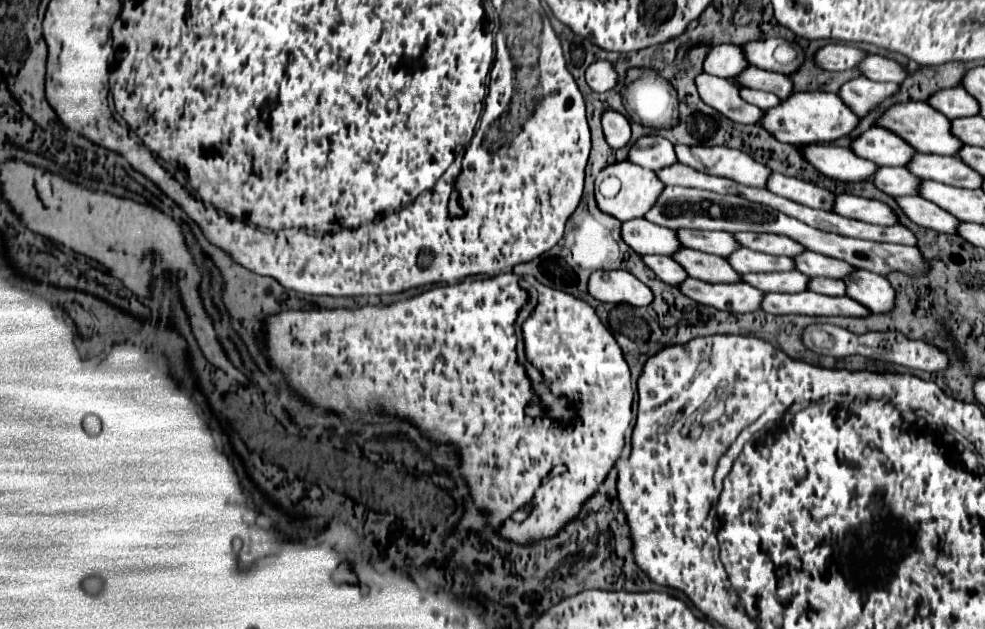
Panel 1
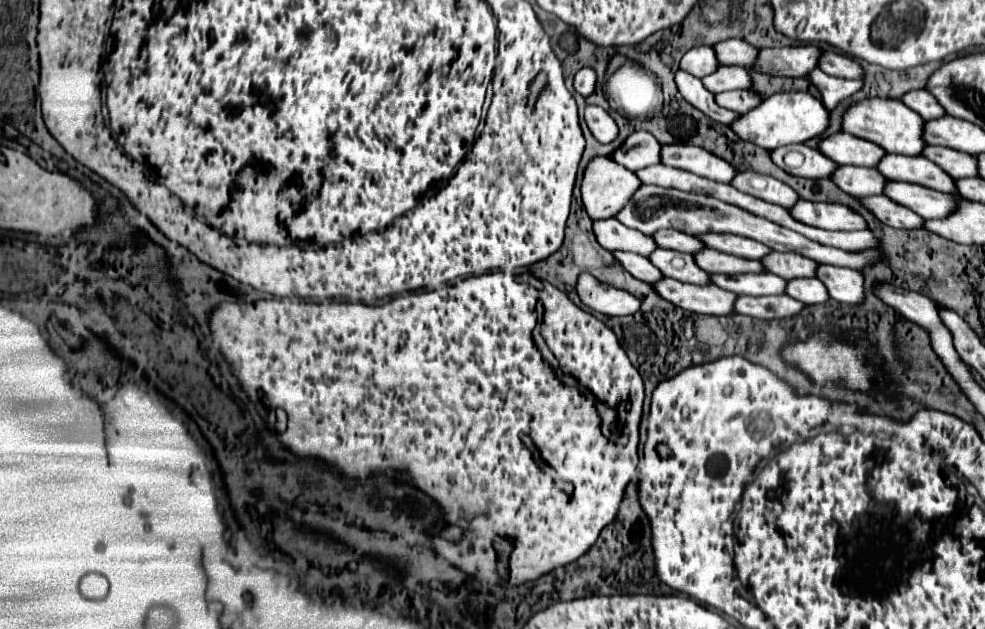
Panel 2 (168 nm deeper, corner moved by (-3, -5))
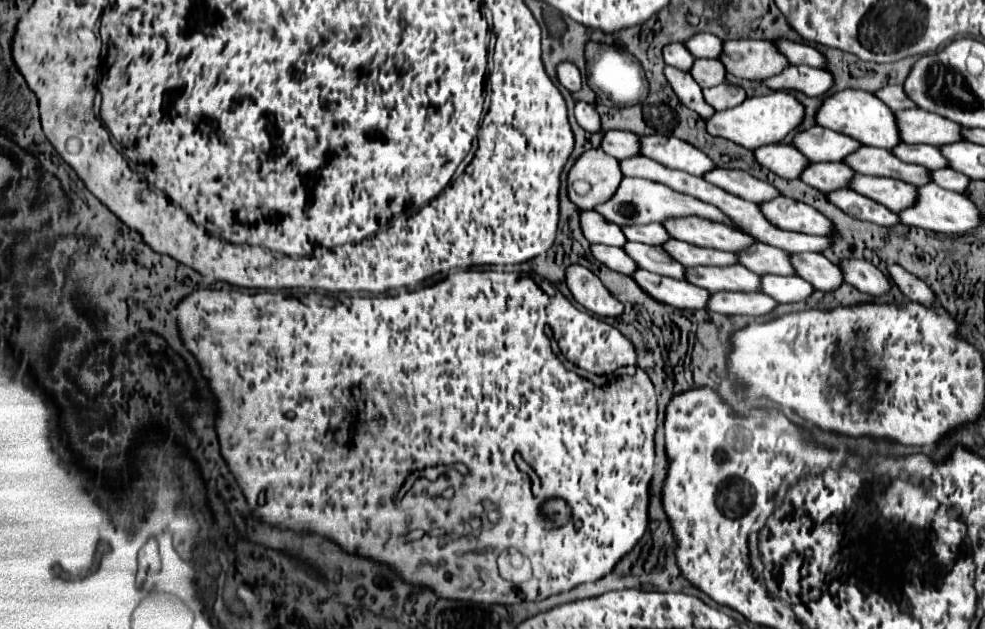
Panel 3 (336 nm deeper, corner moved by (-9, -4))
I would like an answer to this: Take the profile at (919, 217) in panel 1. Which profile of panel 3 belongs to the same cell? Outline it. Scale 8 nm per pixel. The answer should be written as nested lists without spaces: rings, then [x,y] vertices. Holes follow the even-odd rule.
[[[837,190],[837,192],[829,192],[829,198],[833,198],[833,202],[837,202],[837,206],[841,206],[841,210],[853,214],[853,218],[861,218],[879,226],[897,226],[901,224],[901,218],[897,212],[885,208],[883,204],[865,198],[863,194],[855,192],[855,190]]]

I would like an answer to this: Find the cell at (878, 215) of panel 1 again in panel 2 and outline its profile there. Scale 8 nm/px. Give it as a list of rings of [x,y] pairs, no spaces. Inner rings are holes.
[[[799,199],[795,207],[789,207],[789,211],[791,217],[799,219],[799,223],[807,223],[811,227],[823,227],[827,231],[857,231],[867,227],[865,219],[859,213],[835,203],[813,203]]]

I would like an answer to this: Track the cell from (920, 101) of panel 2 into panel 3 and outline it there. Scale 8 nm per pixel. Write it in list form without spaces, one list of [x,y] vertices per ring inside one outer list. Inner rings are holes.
[[[885,86],[881,90],[877,90],[879,98],[889,104],[893,110],[909,110],[909,108],[917,108],[917,104],[907,96],[907,92],[903,90],[903,86]]]

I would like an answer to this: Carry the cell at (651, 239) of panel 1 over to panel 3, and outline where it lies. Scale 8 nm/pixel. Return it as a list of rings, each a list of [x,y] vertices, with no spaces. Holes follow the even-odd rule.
[[[581,212],[581,228],[583,228],[583,234],[585,238],[591,242],[591,244],[607,244],[607,246],[625,246],[627,244],[627,238],[623,234],[623,230],[605,220],[599,212]]]

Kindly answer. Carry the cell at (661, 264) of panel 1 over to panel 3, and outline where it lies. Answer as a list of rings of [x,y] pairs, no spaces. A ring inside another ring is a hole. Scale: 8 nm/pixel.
[[[593,244],[591,246],[591,252],[593,252],[593,256],[599,262],[603,262],[605,266],[609,266],[615,272],[621,272],[621,274],[631,276],[639,268],[637,262],[633,258],[629,258],[629,254],[623,248],[605,246],[605,244]]]

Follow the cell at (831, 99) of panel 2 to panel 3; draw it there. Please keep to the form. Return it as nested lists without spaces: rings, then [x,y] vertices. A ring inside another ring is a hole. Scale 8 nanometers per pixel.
[[[791,66],[785,74],[777,74],[777,78],[769,78],[765,82],[771,90],[799,90],[807,96],[823,96],[833,86],[833,74],[827,70],[813,70],[809,66]]]

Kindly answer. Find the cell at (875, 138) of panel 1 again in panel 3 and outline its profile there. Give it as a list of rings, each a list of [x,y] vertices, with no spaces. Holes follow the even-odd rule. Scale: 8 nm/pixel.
[[[813,126],[807,132],[799,132],[793,144],[797,144],[797,150],[801,150],[811,162],[843,162],[849,154],[863,146],[861,142],[823,126]],[[835,156],[843,156],[843,160]]]

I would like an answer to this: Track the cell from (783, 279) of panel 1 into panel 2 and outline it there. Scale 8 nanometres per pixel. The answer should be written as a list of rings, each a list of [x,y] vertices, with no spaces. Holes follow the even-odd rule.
[[[745,273],[745,275],[711,275],[711,283],[735,295],[783,295],[787,281],[771,273]]]

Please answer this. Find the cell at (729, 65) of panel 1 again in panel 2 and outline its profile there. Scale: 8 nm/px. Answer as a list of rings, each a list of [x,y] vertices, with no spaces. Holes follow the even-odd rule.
[[[699,45],[699,47],[693,47],[693,49],[689,49],[683,57],[681,57],[681,61],[679,61],[679,69],[683,69],[683,71],[687,71],[687,73],[691,73],[693,77],[705,77],[705,75],[709,75],[711,71],[715,71],[717,69],[717,59],[715,59],[715,53],[713,53],[713,49],[711,47],[707,47],[707,45]]]

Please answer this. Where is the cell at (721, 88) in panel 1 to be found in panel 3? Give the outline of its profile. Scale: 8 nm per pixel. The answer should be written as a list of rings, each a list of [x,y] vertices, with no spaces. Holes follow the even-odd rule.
[[[667,66],[665,68],[665,76],[669,78],[671,88],[677,92],[677,96],[681,98],[681,102],[685,102],[685,106],[689,106],[691,110],[695,110],[701,118],[711,118],[715,114],[713,106],[709,106],[703,100],[701,86],[693,80],[693,76],[689,72],[683,72],[683,70],[677,70],[673,66]]]

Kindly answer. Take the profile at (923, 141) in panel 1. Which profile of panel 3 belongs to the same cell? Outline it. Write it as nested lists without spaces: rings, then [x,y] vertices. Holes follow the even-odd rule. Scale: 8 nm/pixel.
[[[843,90],[843,92],[835,92],[833,96],[829,96],[817,112],[817,124],[831,128],[835,132],[847,134],[863,142],[865,146],[893,150],[897,144],[901,144],[899,124],[897,124],[893,110],[885,102],[881,102],[875,94],[865,92],[865,90]]]

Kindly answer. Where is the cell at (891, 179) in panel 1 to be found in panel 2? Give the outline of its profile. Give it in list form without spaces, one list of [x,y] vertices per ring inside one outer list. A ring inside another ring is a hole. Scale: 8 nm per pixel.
[[[843,165],[835,169],[835,175],[831,175],[831,181],[845,193],[853,197],[867,197],[867,195],[881,195],[887,179],[871,169],[871,167],[853,167]]]

